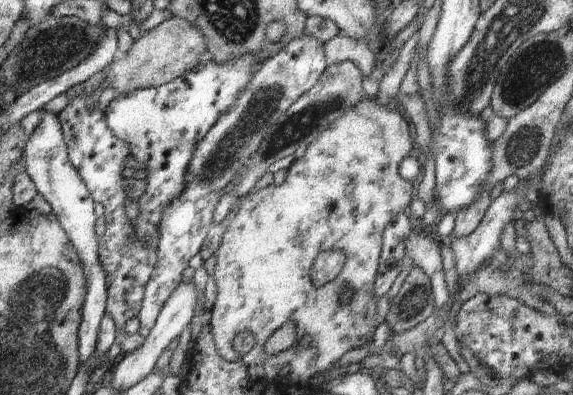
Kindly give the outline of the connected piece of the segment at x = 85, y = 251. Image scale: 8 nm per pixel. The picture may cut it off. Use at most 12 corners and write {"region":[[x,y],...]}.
{"region":[[57,114],[23,146],[24,171],[78,253],[86,294],[79,357],[93,372],[108,300],[95,200]]}

